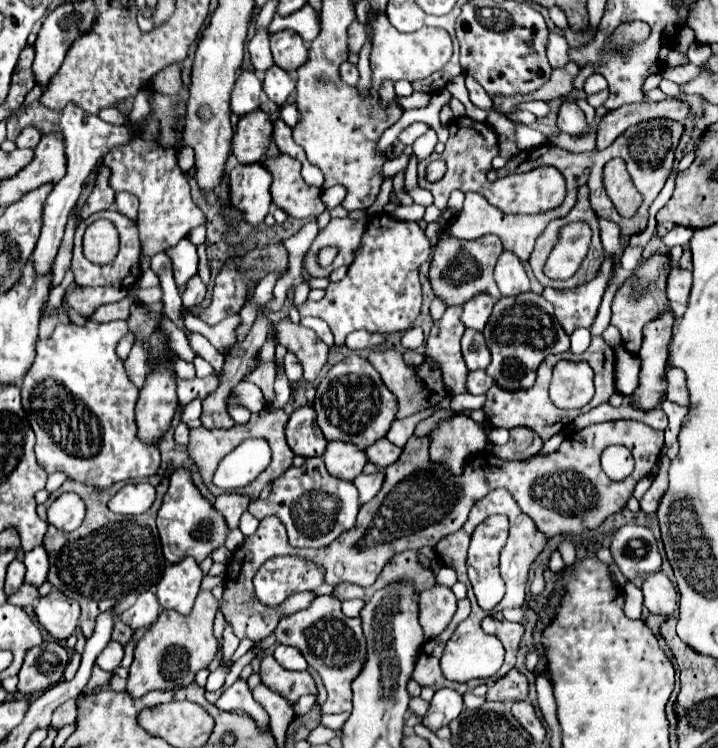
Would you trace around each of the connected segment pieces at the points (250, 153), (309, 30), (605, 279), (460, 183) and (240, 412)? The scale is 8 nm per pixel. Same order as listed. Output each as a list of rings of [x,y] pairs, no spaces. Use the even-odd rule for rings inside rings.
[[[266,112],[242,116],[232,140],[232,154],[240,164],[254,164],[266,154],[272,136],[272,120]]]
[[[310,4],[302,6],[298,12],[282,18],[282,16],[274,16],[270,26],[268,26],[268,34],[274,34],[274,32],[280,32],[284,28],[292,28],[296,30],[302,40],[306,44],[310,44],[316,36],[318,36],[318,20],[316,20],[316,12],[312,10]]]
[[[606,256],[596,278],[590,282],[572,288],[572,290],[554,290],[554,288],[544,288],[542,296],[550,300],[556,308],[556,320],[564,328],[566,334],[572,334],[576,328],[590,328],[596,314],[598,306],[602,302],[602,296],[608,288],[610,276],[614,270],[614,258]]]
[[[464,116],[464,118],[452,120],[448,128],[450,128],[450,138],[446,142],[446,150],[442,154],[438,154],[438,158],[444,160],[448,166],[444,178],[440,182],[434,182],[434,184],[426,182],[424,176],[426,176],[426,166],[430,162],[430,156],[418,164],[418,186],[432,192],[434,206],[438,206],[440,210],[446,208],[446,202],[448,202],[448,196],[452,190],[490,192],[492,184],[486,180],[486,174],[492,168],[492,158],[498,156],[498,136],[488,124],[480,124],[480,122],[474,122],[472,118]]]
[[[230,405],[227,407],[228,413],[236,424],[246,424],[251,417],[251,412],[242,406]]]

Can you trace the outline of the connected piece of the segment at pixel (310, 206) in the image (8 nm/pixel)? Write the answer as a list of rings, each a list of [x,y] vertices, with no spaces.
[[[278,154],[274,158],[264,158],[262,166],[266,170],[270,170],[270,174],[274,178],[272,188],[270,188],[272,202],[280,210],[284,210],[288,216],[292,216],[292,218],[316,218],[316,216],[320,216],[326,210],[322,200],[320,200],[320,190],[316,186],[308,186],[304,182],[304,178],[300,174],[300,162],[298,160],[290,158],[288,154]]]

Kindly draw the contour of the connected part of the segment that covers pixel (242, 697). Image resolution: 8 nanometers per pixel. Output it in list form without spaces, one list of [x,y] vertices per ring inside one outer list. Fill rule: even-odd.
[[[236,680],[228,690],[224,690],[224,694],[216,702],[216,708],[220,708],[220,710],[236,710],[236,708],[240,708],[246,714],[250,714],[252,718],[256,718],[256,724],[264,732],[270,730],[266,710],[252,698],[252,692],[248,690],[248,684],[244,680]]]

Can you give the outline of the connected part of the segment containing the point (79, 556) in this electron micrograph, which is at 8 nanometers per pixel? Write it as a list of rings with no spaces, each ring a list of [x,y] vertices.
[[[150,476],[148,482],[156,488],[156,502],[148,512],[140,516],[122,516],[108,510],[108,500],[114,496],[120,484],[112,488],[96,488],[68,480],[56,492],[52,492],[44,504],[38,506],[38,516],[46,520],[48,506],[64,492],[78,494],[86,504],[86,518],[80,528],[76,528],[74,532],[62,532],[56,526],[48,526],[48,532],[44,536],[44,548],[50,560],[48,582],[80,604],[80,628],[86,638],[92,636],[98,614],[110,610],[132,592],[150,590],[164,572],[166,560],[156,530],[156,512],[168,490],[168,478]]]

